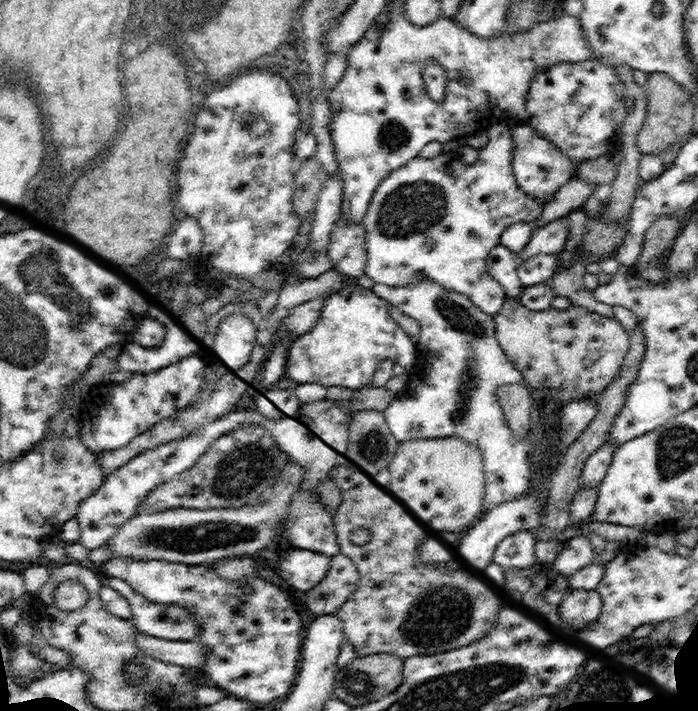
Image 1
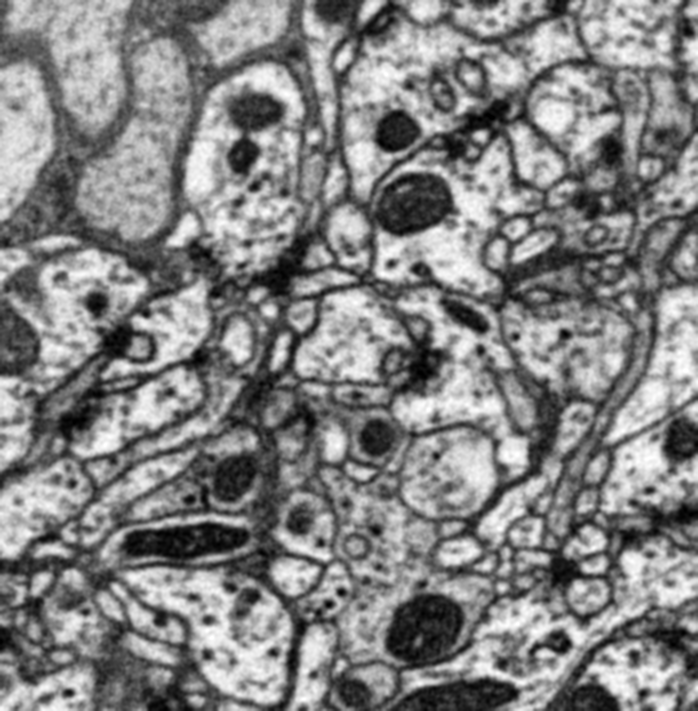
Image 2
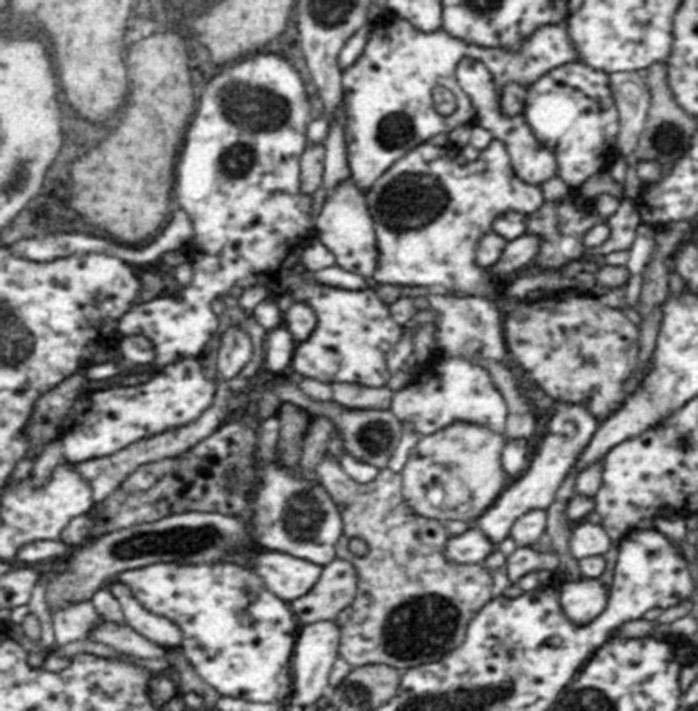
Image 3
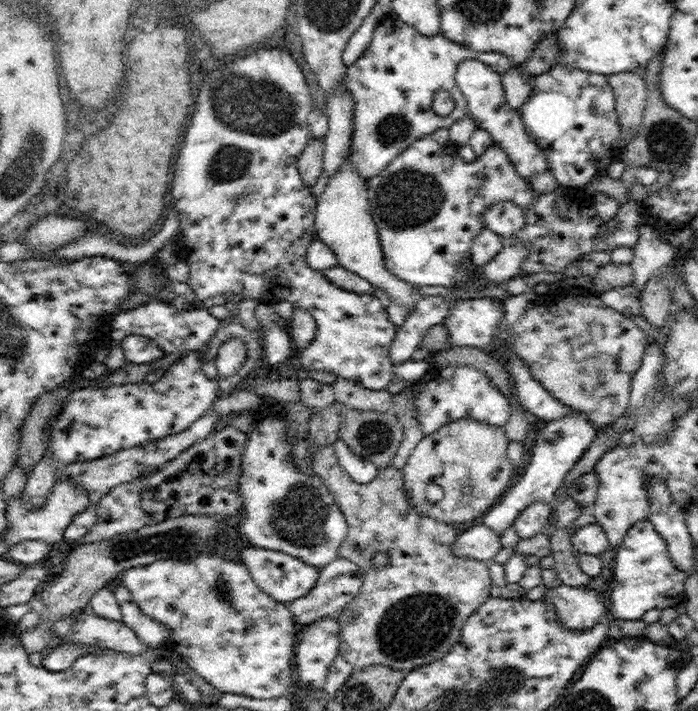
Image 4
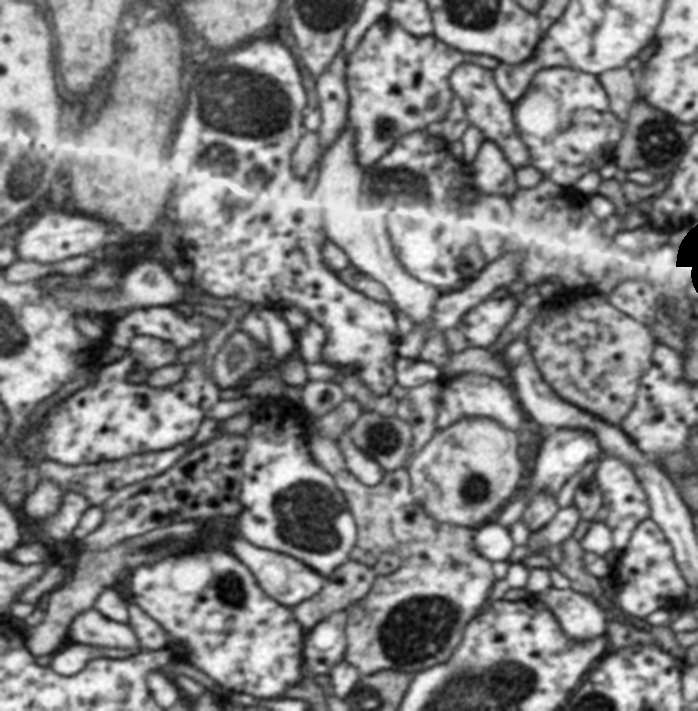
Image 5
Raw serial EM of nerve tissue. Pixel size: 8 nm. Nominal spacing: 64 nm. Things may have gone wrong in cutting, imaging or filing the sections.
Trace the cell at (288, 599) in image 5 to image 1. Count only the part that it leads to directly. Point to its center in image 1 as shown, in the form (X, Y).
(303, 570)

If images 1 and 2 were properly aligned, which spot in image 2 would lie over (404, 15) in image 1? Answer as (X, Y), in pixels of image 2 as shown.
(407, 11)

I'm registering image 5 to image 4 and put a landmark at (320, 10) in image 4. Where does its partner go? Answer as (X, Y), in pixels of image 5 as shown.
(313, 9)

